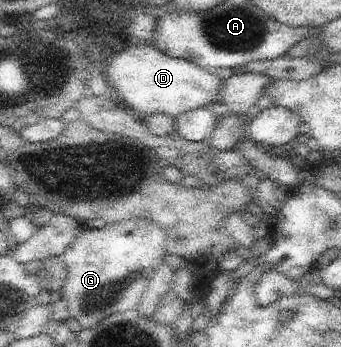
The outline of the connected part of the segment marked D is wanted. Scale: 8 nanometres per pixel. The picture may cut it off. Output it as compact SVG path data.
M152 44L125 47L110 57L105 75L113 97L140 118L156 113L176 118L185 111L221 104L221 77L190 61L169 57Z

